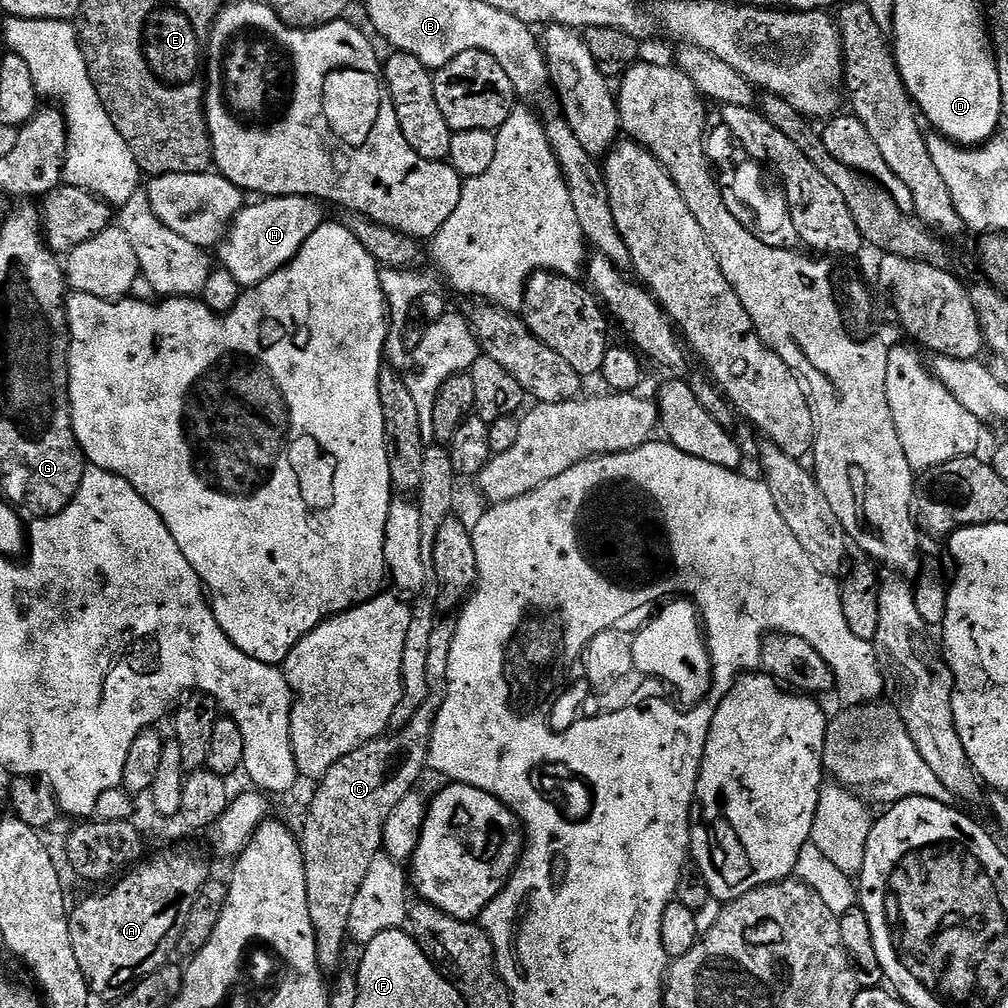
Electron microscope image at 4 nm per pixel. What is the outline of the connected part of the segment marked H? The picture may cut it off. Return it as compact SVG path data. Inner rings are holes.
M273 196L259 201L261 204L249 203L241 208L236 219L232 221L232 227L228 230L223 244L219 245L220 260L223 271L229 272L236 281L245 289L253 288L266 278L270 278L280 268L286 267L298 254L298 250L318 230L318 226L325 223L326 216L319 203L310 196Z

